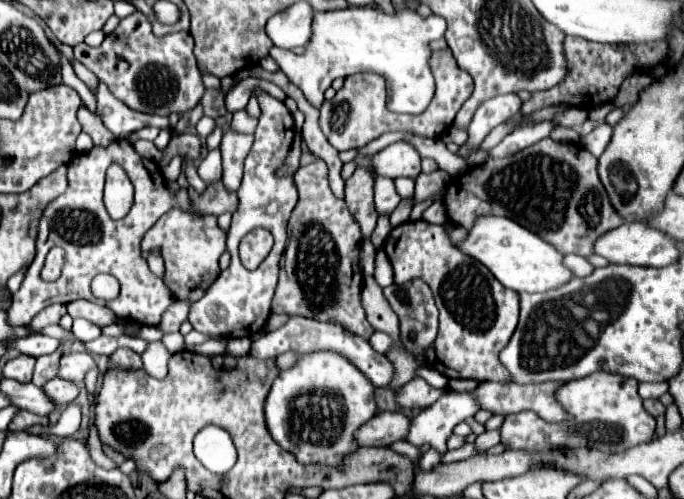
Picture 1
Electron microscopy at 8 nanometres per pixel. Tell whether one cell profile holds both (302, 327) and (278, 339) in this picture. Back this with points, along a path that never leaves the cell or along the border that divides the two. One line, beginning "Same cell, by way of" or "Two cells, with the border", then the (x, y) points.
Same cell, by way of (288, 328)

